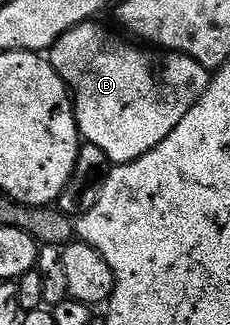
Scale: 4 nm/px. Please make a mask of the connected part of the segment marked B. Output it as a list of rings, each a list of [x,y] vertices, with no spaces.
[[[97,23],[77,25],[58,39],[47,57],[53,70],[61,76],[73,98],[73,112],[77,115],[78,130],[86,142],[102,149],[113,163],[137,161],[145,153],[151,152],[175,127],[187,111],[201,98],[211,80],[210,70],[203,68],[198,61],[184,57],[182,53],[149,51],[144,53],[136,44],[124,45],[116,41]]]

